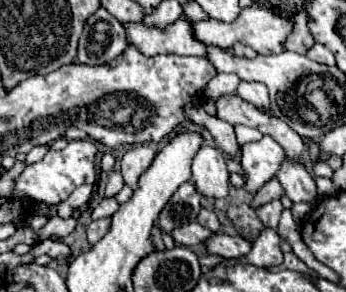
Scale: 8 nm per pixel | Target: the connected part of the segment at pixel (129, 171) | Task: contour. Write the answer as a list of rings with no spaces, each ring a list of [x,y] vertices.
[[[139,144],[135,148],[131,148],[123,160],[121,160],[121,172],[125,178],[125,184],[135,188],[135,184],[139,182],[139,176],[151,166],[151,160],[155,158],[155,146],[153,144]]]

